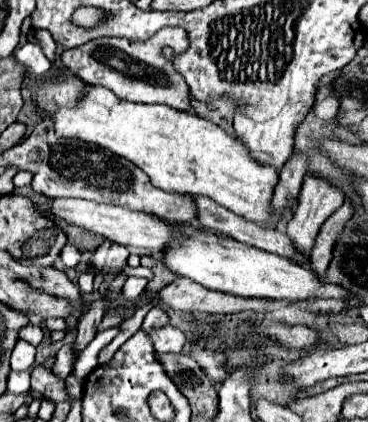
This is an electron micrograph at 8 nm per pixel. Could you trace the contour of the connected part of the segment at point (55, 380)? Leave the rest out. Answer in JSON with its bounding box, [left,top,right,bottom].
[31,365,69,401]

